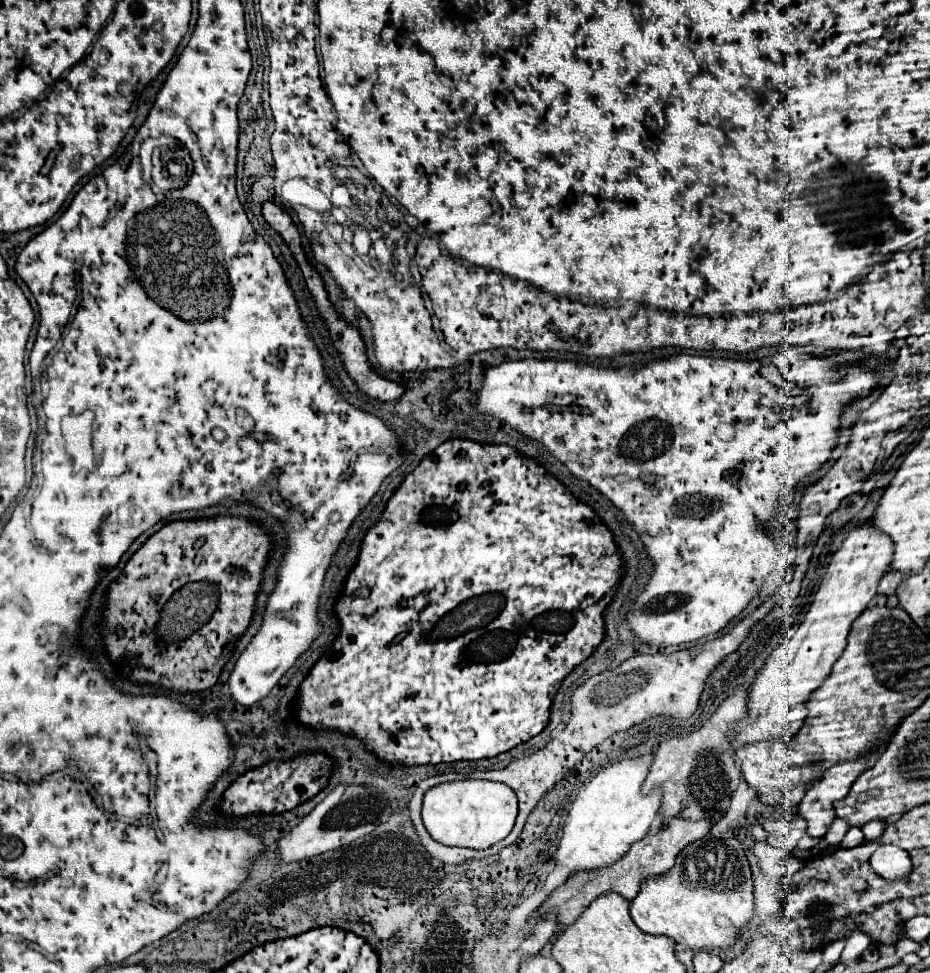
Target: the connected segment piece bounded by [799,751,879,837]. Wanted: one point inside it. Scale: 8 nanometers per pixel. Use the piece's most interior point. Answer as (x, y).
(816, 808)

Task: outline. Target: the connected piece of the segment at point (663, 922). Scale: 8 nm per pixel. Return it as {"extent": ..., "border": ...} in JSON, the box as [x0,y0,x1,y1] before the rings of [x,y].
{"extent":[631,837,753,951],"border":[[[703,837],[687,845],[675,859],[669,873],[659,877],[649,877],[639,895],[631,901],[631,919],[635,925],[651,935],[671,937],[679,945],[687,945],[691,951],[715,951],[729,949],[735,945],[741,929],[753,917],[753,881],[749,861],[741,843],[733,837]]]}

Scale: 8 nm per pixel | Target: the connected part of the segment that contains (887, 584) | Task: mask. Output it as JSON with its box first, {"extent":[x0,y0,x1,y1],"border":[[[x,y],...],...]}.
{"extent":[877,571,906,608],"border":[[[899,571],[897,572],[889,572],[885,574],[879,583],[877,592],[879,594],[883,594],[887,597],[886,606],[892,608],[898,604],[898,597],[896,590],[900,583],[906,578],[904,573]]]}

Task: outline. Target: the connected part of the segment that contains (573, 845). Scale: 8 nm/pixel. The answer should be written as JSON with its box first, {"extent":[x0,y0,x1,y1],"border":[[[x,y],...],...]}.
{"extent":[553,757,661,877],"border":[[[651,757],[625,759],[595,775],[589,785],[577,795],[567,823],[563,827],[563,837],[553,855],[555,867],[567,867],[569,877],[581,871],[593,871],[617,863],[629,847],[643,839],[657,817],[661,791],[641,795],[641,785],[649,773]]]}

